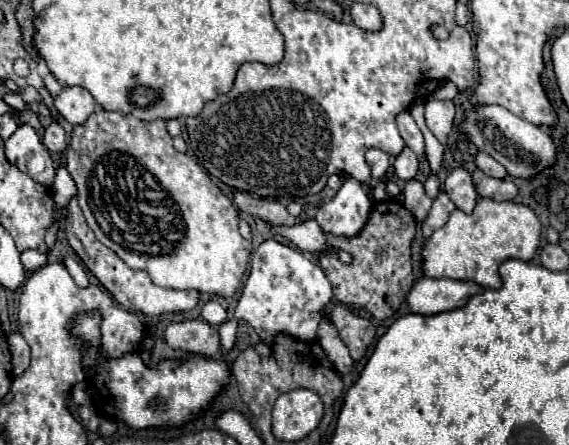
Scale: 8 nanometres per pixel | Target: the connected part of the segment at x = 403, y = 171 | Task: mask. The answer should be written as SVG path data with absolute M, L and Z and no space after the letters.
M405 147L405 149L401 151L401 155L395 159L393 167L395 167L395 175L397 175L399 179L409 181L409 179L413 179L413 177L417 175L417 169L419 169L417 155L415 155L409 147Z

